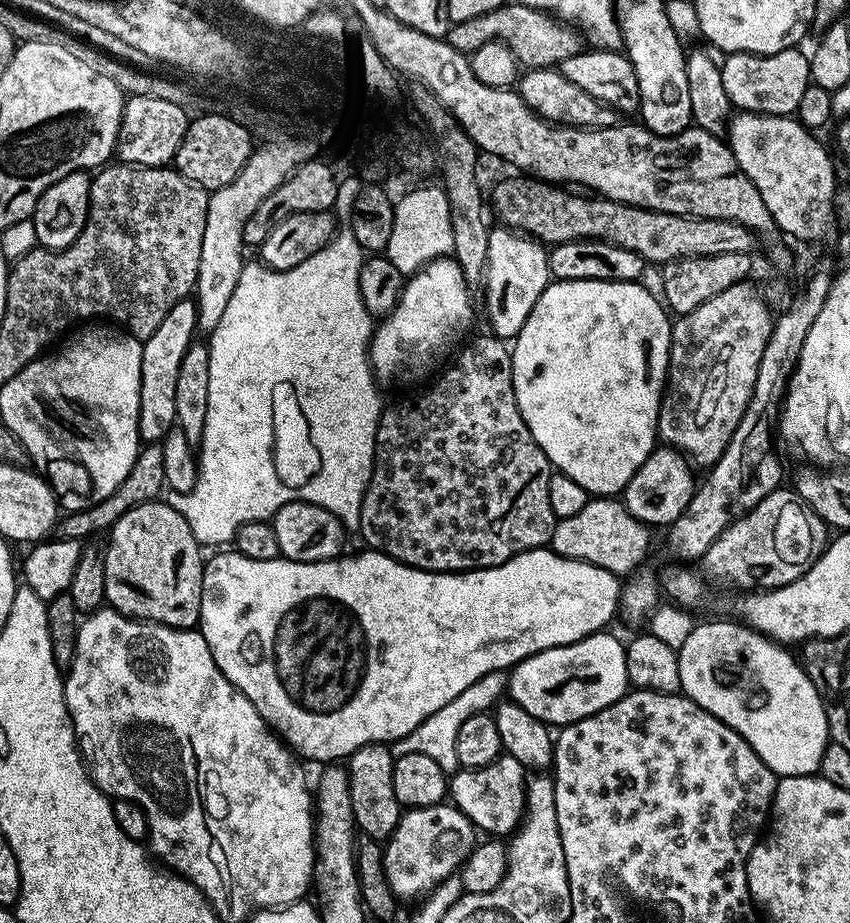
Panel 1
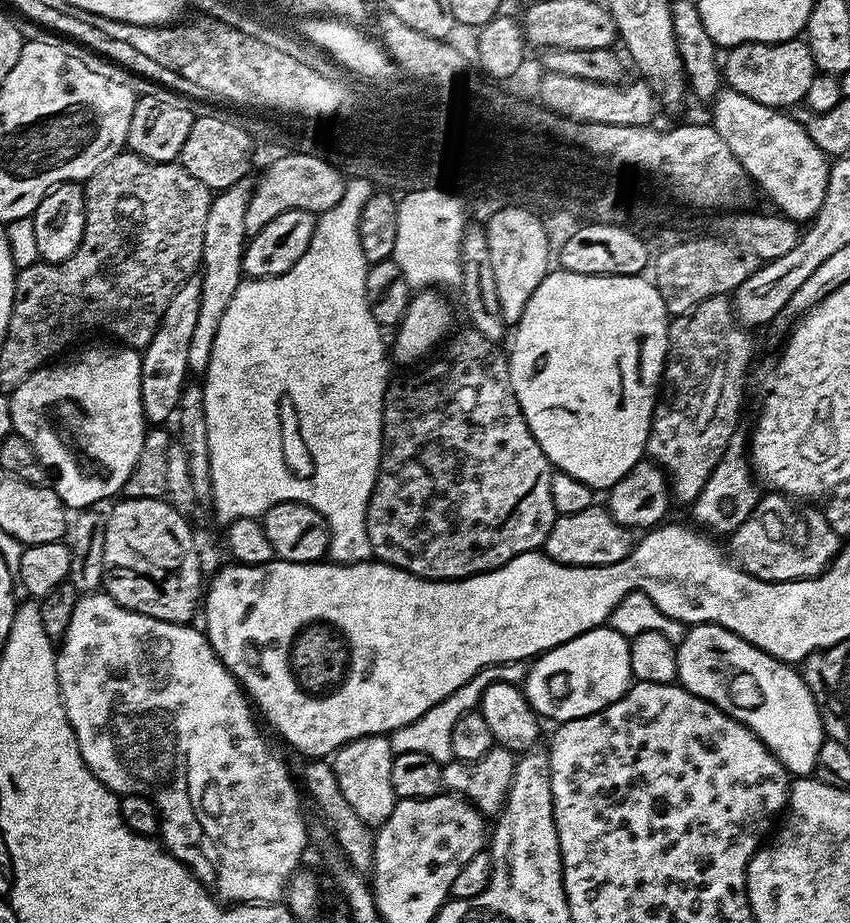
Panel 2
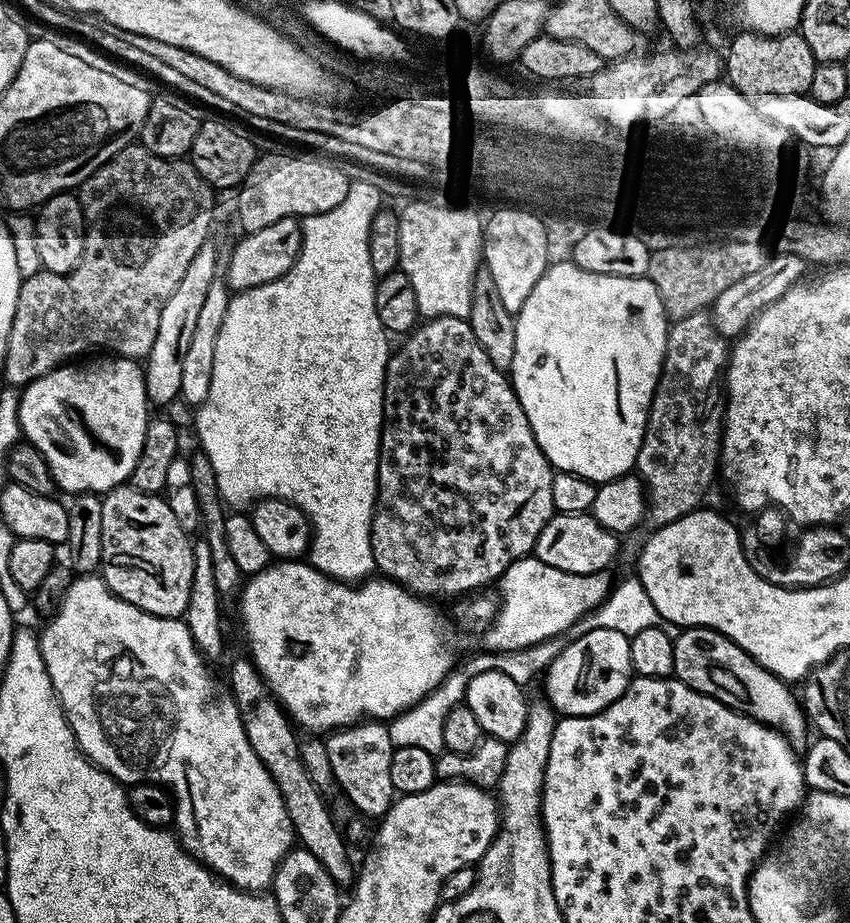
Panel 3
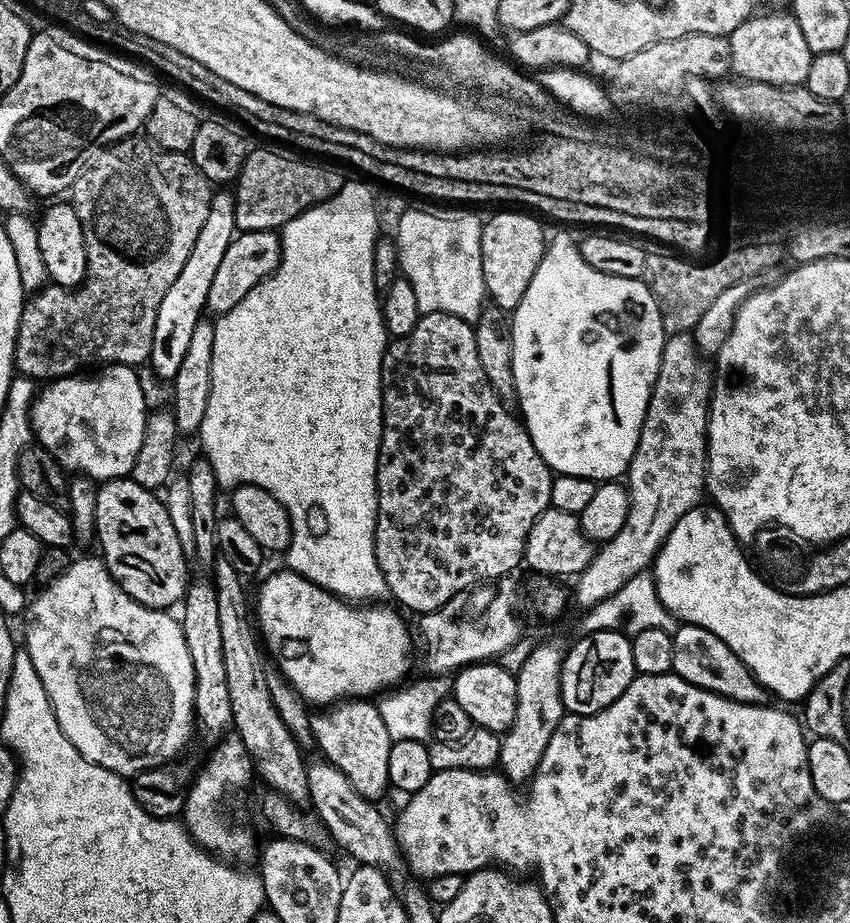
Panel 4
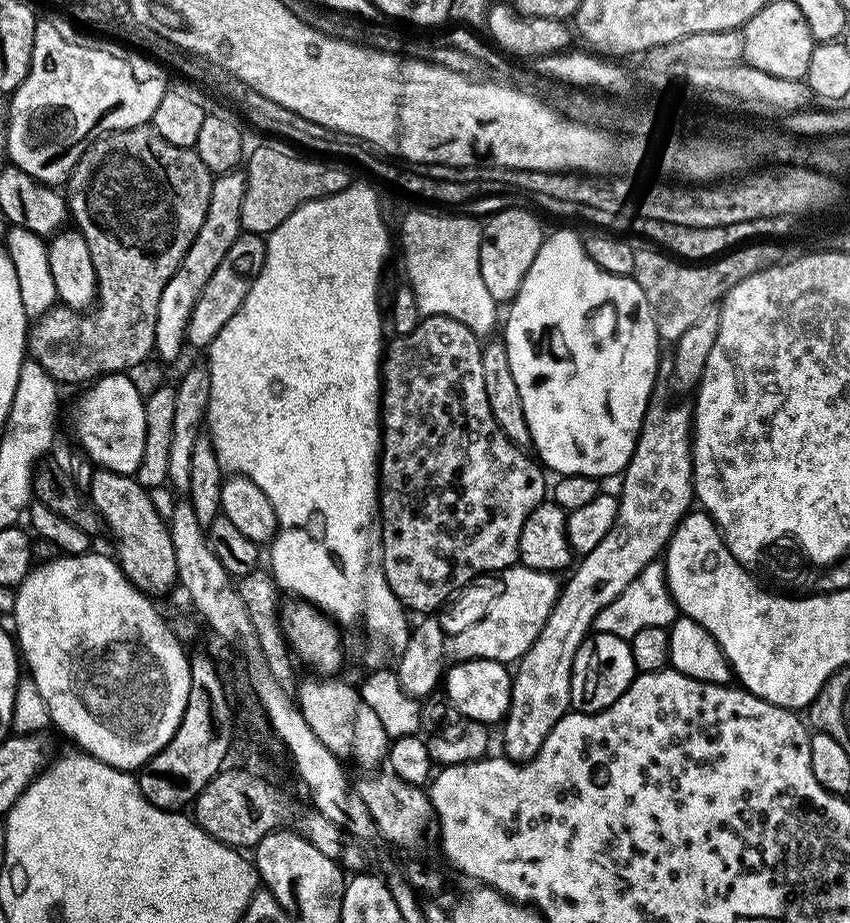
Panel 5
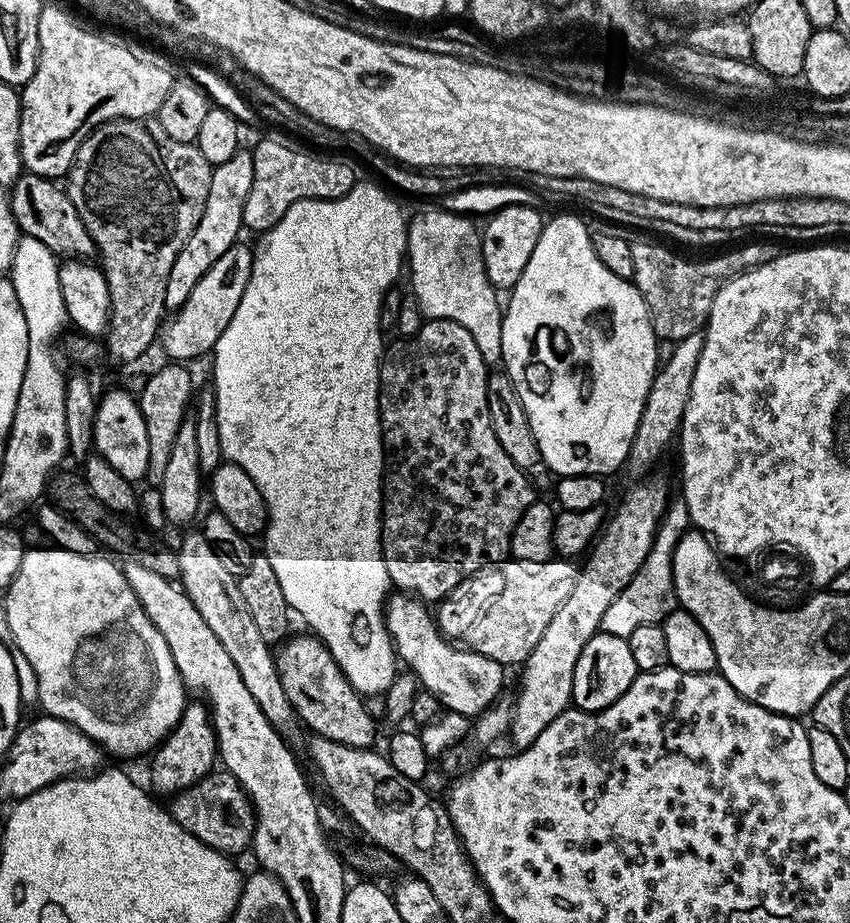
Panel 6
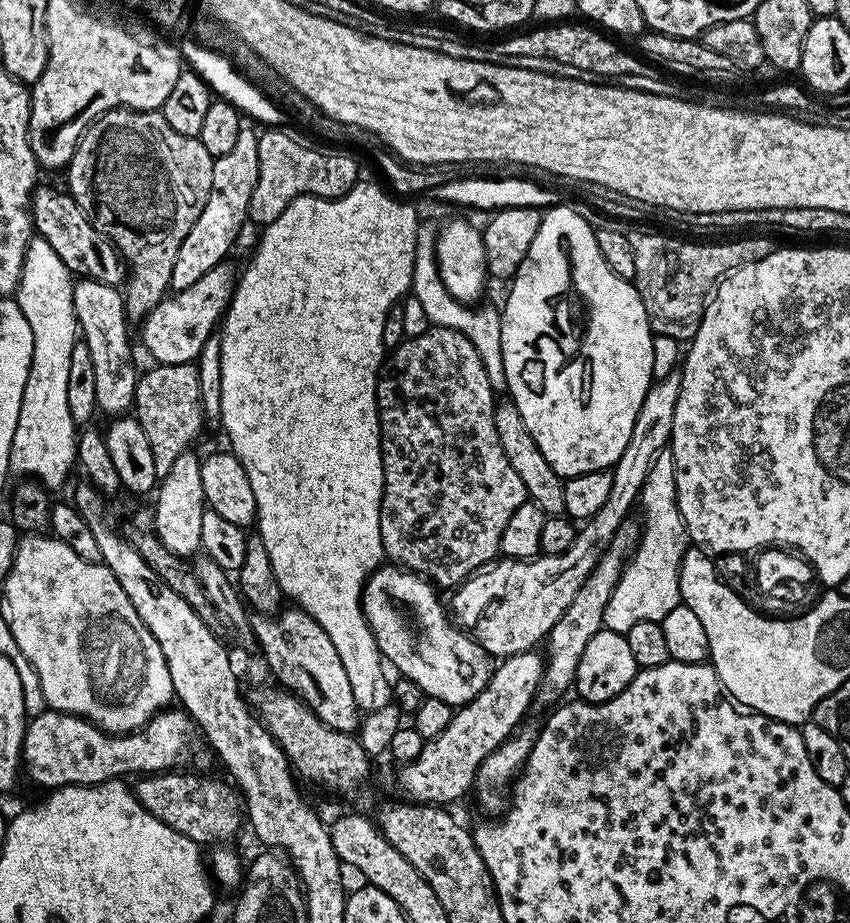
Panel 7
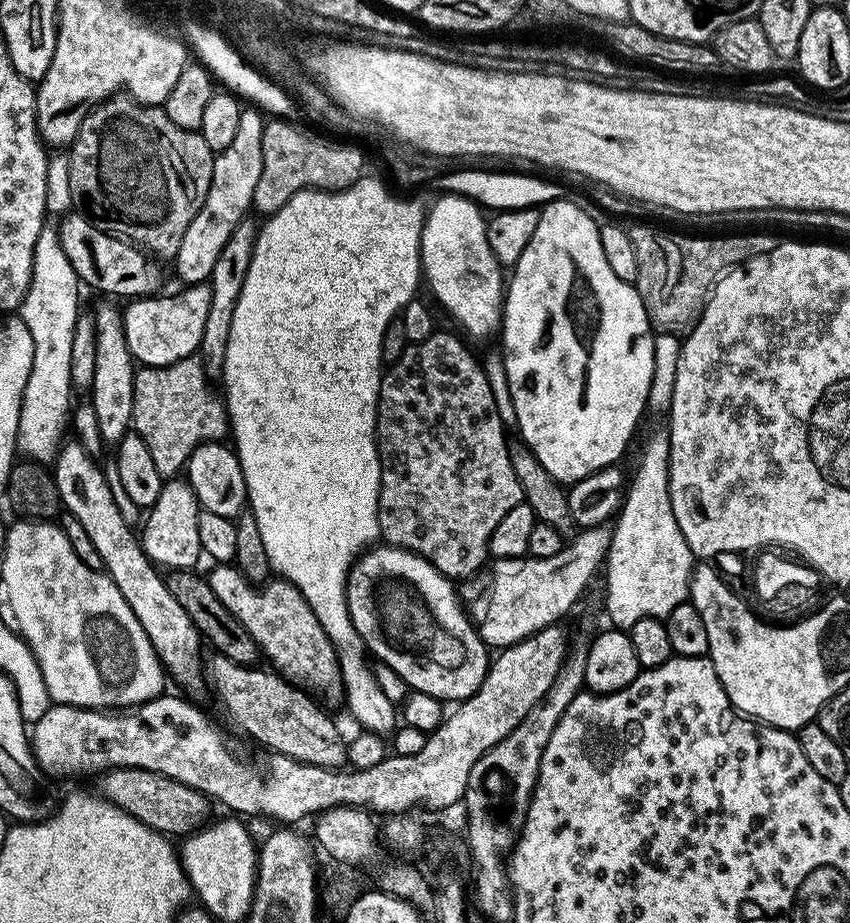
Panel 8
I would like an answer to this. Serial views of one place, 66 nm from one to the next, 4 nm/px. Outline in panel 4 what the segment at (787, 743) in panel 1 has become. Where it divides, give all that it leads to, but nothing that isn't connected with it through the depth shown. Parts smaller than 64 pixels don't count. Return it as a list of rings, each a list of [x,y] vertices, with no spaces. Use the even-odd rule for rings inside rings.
[[[681,623],[677,627],[672,641],[674,642],[674,662],[672,672],[681,676],[699,688],[710,690],[719,696],[737,700],[743,704],[763,704],[766,700],[766,689],[754,678],[752,669],[748,668],[718,634],[710,634],[702,626]]]

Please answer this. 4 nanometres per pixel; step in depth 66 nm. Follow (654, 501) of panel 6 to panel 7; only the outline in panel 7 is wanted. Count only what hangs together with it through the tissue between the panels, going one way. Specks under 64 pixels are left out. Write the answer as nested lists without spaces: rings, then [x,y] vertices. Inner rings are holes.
[[[626,519],[618,526],[609,548],[602,554],[601,560],[594,566],[585,584],[574,595],[574,600],[570,602],[570,606],[567,606],[565,613],[548,632],[546,637],[548,652],[546,651],[544,677],[540,680],[539,703],[555,705],[561,699],[559,696],[567,688],[569,691],[575,685],[578,662],[582,662],[582,650],[586,650],[586,642],[590,642],[590,638],[594,638],[594,634],[598,634],[604,628],[606,602],[610,602],[610,594],[614,594],[614,590],[620,584],[620,576],[624,573],[625,563],[635,552],[636,543],[640,540],[642,528],[637,521],[635,524],[634,520]]]

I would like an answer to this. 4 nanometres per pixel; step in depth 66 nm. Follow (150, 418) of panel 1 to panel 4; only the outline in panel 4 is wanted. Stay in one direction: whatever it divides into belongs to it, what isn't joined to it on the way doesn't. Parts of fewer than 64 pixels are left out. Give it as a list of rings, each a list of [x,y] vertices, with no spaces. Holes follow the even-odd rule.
[[[213,191],[210,214],[206,214],[206,222],[194,241],[194,250],[190,250],[190,258],[186,258],[182,274],[174,278],[170,290],[166,290],[166,298],[162,298],[162,306],[158,306],[150,365],[152,364],[153,370],[164,379],[164,382],[171,382],[174,374],[178,374],[178,366],[182,366],[182,357],[190,347],[194,326],[198,326],[208,307],[210,282],[214,282],[214,274],[218,271],[223,256],[226,255],[226,246],[230,246],[230,242],[238,235],[234,218],[235,201],[235,195],[231,191]]]

